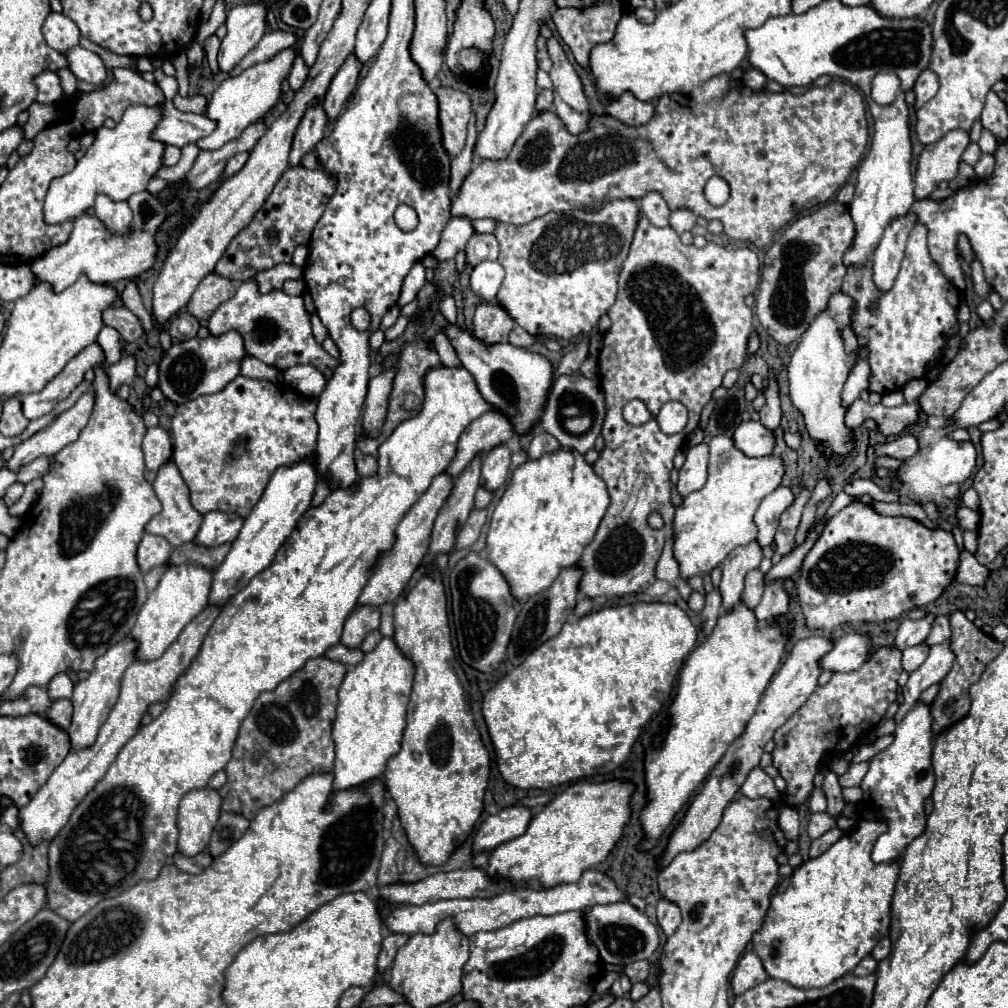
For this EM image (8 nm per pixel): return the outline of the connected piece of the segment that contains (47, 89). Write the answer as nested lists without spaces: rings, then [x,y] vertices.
[[[43,72],[35,78],[35,84],[39,88],[37,94],[37,102],[43,104],[51,104],[51,102],[59,102],[63,98],[63,88],[61,88],[61,80],[55,72]]]

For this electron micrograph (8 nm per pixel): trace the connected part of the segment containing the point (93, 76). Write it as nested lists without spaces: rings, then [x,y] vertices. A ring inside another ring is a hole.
[[[75,46],[65,56],[67,56],[69,68],[77,76],[77,80],[83,80],[89,84],[103,84],[103,80],[107,78],[105,64],[95,52]]]

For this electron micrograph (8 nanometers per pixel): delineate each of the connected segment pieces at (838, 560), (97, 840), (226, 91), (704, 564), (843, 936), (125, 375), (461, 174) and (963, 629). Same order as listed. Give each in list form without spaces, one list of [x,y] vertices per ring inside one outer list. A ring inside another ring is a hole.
[[[849,504],[847,508],[843,508],[839,514],[835,514],[831,520],[827,520],[819,540],[813,544],[813,548],[809,550],[809,554],[805,556],[803,560],[803,566],[801,566],[801,578],[799,578],[799,586],[797,586],[797,592],[799,592],[799,604],[801,604],[801,610],[805,614],[805,620],[807,620],[807,626],[813,628],[813,630],[831,630],[839,624],[845,624],[845,622],[883,622],[883,620],[895,620],[899,618],[903,612],[909,612],[913,608],[921,608],[933,600],[937,600],[943,590],[955,580],[955,568],[959,566],[959,550],[955,546],[955,538],[951,532],[945,532],[943,528],[927,528],[923,526],[919,520],[913,520],[913,518],[907,518],[907,516],[881,516],[873,510],[873,506],[867,506],[867,504]]]
[[[439,366],[439,368],[431,368],[431,372],[427,372],[427,376],[423,378],[423,388],[425,388],[425,400],[423,400],[423,406],[421,410],[417,412],[417,416],[413,418],[407,418],[403,420],[395,430],[393,434],[379,446],[379,470],[375,476],[371,478],[361,478],[357,480],[351,488],[337,488],[333,490],[325,502],[317,508],[309,508],[299,524],[295,526],[295,530],[291,532],[291,536],[283,542],[283,546],[277,550],[275,558],[273,558],[273,564],[267,566],[263,572],[259,572],[243,590],[239,590],[221,610],[219,618],[215,620],[215,624],[211,626],[211,630],[207,632],[205,636],[205,642],[201,646],[201,652],[199,656],[193,660],[191,668],[177,680],[175,688],[173,688],[173,694],[167,702],[167,708],[161,712],[161,716],[157,716],[151,724],[147,726],[141,726],[139,732],[121,748],[121,752],[117,754],[117,758],[113,760],[113,764],[109,766],[109,770],[105,772],[105,776],[97,782],[97,786],[85,796],[85,800],[75,808],[75,812],[71,814],[67,826],[59,832],[59,836],[55,836],[51,840],[51,846],[49,846],[49,884],[47,884],[47,906],[53,908],[59,916],[67,918],[69,922],[75,922],[77,918],[81,918],[85,912],[89,912],[97,902],[101,902],[103,898],[111,898],[111,896],[117,896],[121,894],[123,890],[135,886],[137,882],[141,880],[153,880],[157,878],[161,866],[165,864],[165,860],[169,856],[173,856],[173,852],[177,850],[177,836],[179,836],[179,830],[177,830],[177,808],[179,808],[179,800],[185,792],[193,790],[193,788],[205,788],[207,782],[211,780],[211,776],[217,772],[217,770],[223,770],[225,764],[229,762],[231,758],[231,748],[233,748],[233,742],[237,738],[237,732],[239,732],[239,726],[243,722],[243,718],[251,712],[253,708],[253,702],[257,700],[257,696],[265,690],[273,690],[279,682],[283,682],[285,678],[289,678],[293,672],[297,672],[299,668],[303,668],[303,664],[307,660],[312,658],[317,658],[323,656],[325,652],[331,647],[335,646],[339,640],[341,640],[341,632],[343,632],[343,624],[349,616],[349,612],[357,606],[357,600],[359,600],[359,592],[363,590],[363,584],[367,584],[367,576],[371,576],[371,564],[375,564],[375,560],[379,560],[379,552],[387,552],[387,548],[391,548],[391,544],[395,544],[395,528],[399,524],[399,520],[409,512],[411,504],[415,504],[415,500],[419,500],[419,496],[423,496],[423,492],[429,488],[431,480],[445,472],[447,464],[455,458],[455,448],[457,448],[457,442],[459,442],[459,436],[461,432],[471,424],[471,420],[479,418],[481,414],[485,414],[487,410],[491,410],[491,404],[487,404],[487,400],[483,400],[481,392],[477,390],[477,384],[475,384],[475,378],[463,368],[463,366],[457,366],[457,368],[447,368],[447,366]]]
[[[285,48],[285,50],[277,52],[273,58],[269,58],[267,62],[253,64],[251,68],[243,70],[239,76],[223,80],[219,84],[219,88],[213,92],[213,98],[209,100],[209,106],[207,106],[207,116],[217,122],[217,128],[211,136],[201,138],[197,142],[197,146],[201,150],[217,150],[223,144],[227,144],[229,140],[237,138],[247,126],[261,122],[265,118],[265,114],[277,104],[277,100],[281,96],[281,84],[289,76],[295,56],[297,56],[297,52],[293,48]]]
[[[721,434],[709,442],[709,478],[707,484],[685,496],[683,504],[675,512],[675,558],[679,562],[681,576],[687,580],[697,574],[711,572],[719,566],[727,554],[757,538],[755,512],[761,500],[771,494],[785,476],[785,464],[777,456],[749,458],[735,448],[732,436]]]
[[[863,820],[855,830],[845,832],[827,852],[803,862],[791,876],[791,884],[783,894],[771,898],[771,908],[763,928],[753,934],[753,950],[763,960],[765,972],[771,978],[785,980],[797,988],[827,986],[843,974],[851,972],[859,960],[871,954],[875,940],[889,934],[891,898],[899,878],[899,860],[875,864],[871,850],[875,840],[887,832],[885,820]]]
[[[133,354],[121,356],[121,360],[115,364],[107,364],[107,376],[109,376],[111,392],[115,394],[119,390],[119,386],[123,386],[123,384],[133,384],[135,370],[137,370],[137,360]]]
[[[471,118],[469,122],[469,130],[467,130],[467,142],[465,148],[459,156],[455,156],[451,160],[451,196],[455,198],[457,192],[461,190],[461,184],[465,180],[465,176],[471,172],[473,166],[473,154],[475,154],[475,140],[477,140],[477,130],[475,130],[475,118]]]
[[[955,612],[949,616],[951,620],[951,650],[955,652],[955,664],[951,668],[951,672],[941,680],[941,688],[939,688],[939,694],[937,698],[933,700],[931,704],[931,716],[933,716],[933,732],[941,732],[945,728],[949,728],[951,724],[959,722],[967,712],[969,712],[969,706],[971,706],[971,700],[969,700],[969,686],[975,684],[981,674],[985,672],[987,664],[991,660],[995,660],[1001,650],[1003,650],[1003,644],[997,642],[995,638],[983,634],[979,628],[975,628],[973,622],[969,622],[965,618],[963,612]]]

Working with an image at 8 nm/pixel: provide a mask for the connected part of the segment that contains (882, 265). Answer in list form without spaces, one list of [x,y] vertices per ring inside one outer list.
[[[907,212],[907,216],[897,216],[885,228],[883,240],[873,254],[873,280],[879,290],[889,290],[893,286],[899,272],[899,264],[903,260],[907,236],[917,222],[919,220],[915,220],[915,216]]]

